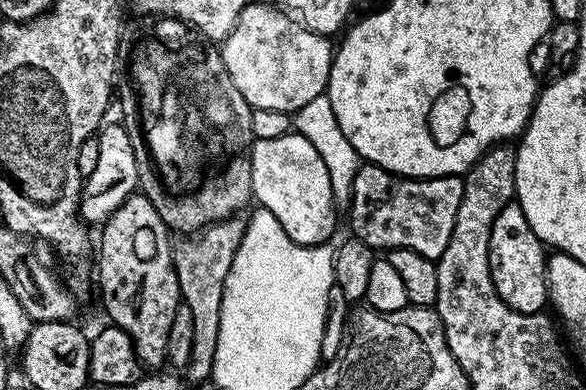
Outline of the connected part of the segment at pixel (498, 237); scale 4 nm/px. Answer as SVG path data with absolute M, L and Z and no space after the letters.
M510 201L498 212L490 232L488 259L494 288L506 305L523 314L539 314L549 305L546 247L530 228L519 202Z

